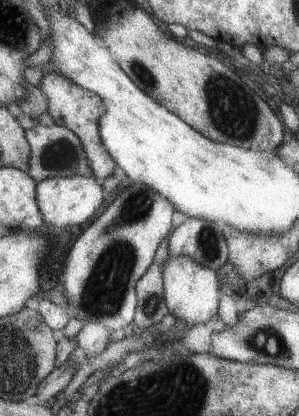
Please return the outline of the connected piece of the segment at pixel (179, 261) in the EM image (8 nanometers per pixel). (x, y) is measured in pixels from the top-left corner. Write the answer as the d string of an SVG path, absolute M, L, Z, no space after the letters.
M187 256L172 257L163 264L163 295L167 312L185 322L187 327L206 324L216 314L218 306L218 278L212 269L204 268Z

